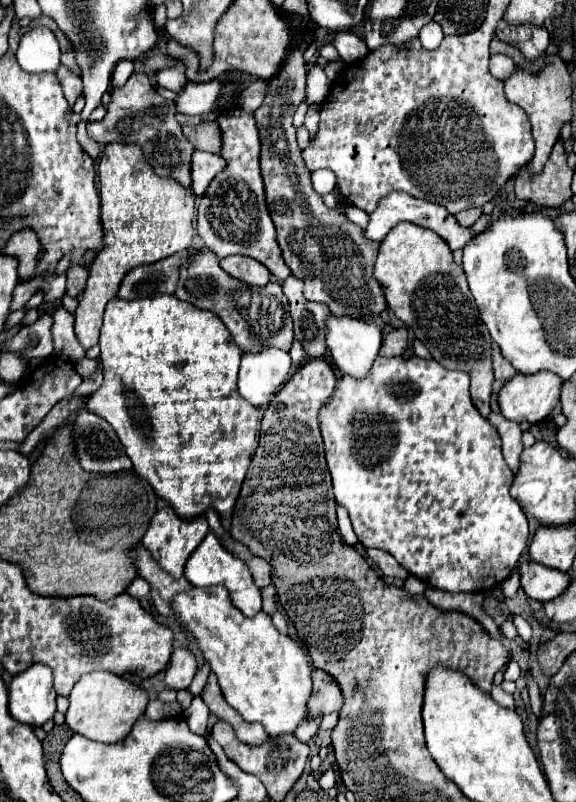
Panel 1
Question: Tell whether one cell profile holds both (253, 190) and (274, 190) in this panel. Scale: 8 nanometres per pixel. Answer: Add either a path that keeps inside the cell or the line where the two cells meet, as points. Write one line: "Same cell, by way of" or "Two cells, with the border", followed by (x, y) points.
Two cells, with the border (260, 136), (260, 176), (264, 183), (264, 202), (273, 220), (273, 225), (276, 229), (276, 240), (279, 245)

